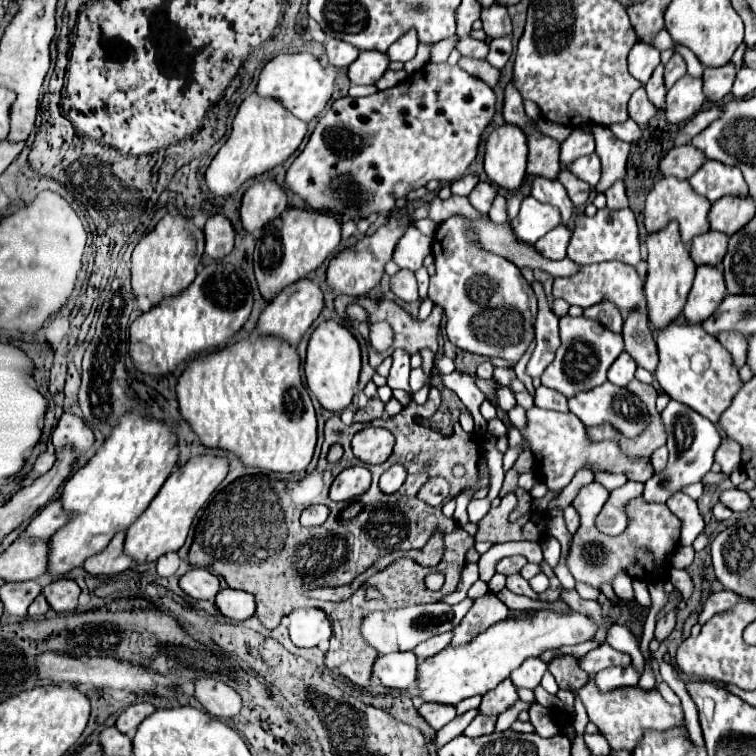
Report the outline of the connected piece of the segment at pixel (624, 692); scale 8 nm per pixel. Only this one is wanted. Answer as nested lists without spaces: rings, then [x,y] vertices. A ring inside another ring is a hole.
[[[589,676],[587,684],[579,690],[579,696],[587,708],[589,720],[599,728],[599,732],[607,738],[613,750],[631,752],[647,728],[669,730],[683,720],[681,706],[665,702],[657,688],[643,690],[635,686],[635,688],[617,688],[615,692],[599,692],[599,688],[595,688],[595,678]]]

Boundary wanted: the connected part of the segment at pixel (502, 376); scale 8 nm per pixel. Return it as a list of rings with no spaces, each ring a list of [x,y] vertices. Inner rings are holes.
[[[495,368],[495,374],[493,378],[501,384],[501,386],[511,386],[513,378],[515,378],[515,372],[511,368]]]

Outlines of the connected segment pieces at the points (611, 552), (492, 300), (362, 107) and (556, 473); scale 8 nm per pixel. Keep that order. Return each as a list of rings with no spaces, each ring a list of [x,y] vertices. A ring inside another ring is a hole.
[[[591,482],[579,490],[571,506],[579,512],[581,516],[581,528],[573,536],[571,552],[567,558],[567,566],[571,568],[571,574],[579,582],[587,582],[595,588],[599,588],[603,582],[611,582],[617,572],[625,570],[633,578],[641,580],[653,580],[653,578],[663,578],[669,558],[677,546],[679,532],[681,532],[681,520],[665,506],[665,504],[647,504],[641,498],[635,498],[627,504],[627,518],[629,526],[625,534],[619,536],[607,536],[601,534],[595,528],[595,518],[601,512],[603,504],[609,498],[609,490],[601,486],[599,482]]]
[[[451,216],[449,220],[439,224],[433,236],[431,250],[437,272],[431,278],[429,298],[433,300],[433,304],[439,304],[447,316],[447,336],[451,344],[471,354],[481,354],[489,358],[499,356],[517,362],[525,354],[531,340],[534,340],[533,324],[538,312],[537,298],[519,268],[511,260],[483,250],[477,240],[471,240],[467,236],[467,220],[463,216]]]
[[[427,62],[421,70],[409,74],[393,88],[379,90],[365,98],[339,98],[329,112],[317,122],[305,150],[287,170],[289,188],[299,194],[307,208],[327,210],[337,218],[359,220],[373,214],[389,214],[395,200],[407,192],[425,186],[429,180],[453,182],[465,176],[469,164],[477,156],[483,130],[495,114],[495,94],[483,80],[463,72],[447,62]]]
[[[533,406],[531,410],[527,410],[527,424],[523,428],[523,434],[529,440],[529,446],[537,464],[541,466],[541,476],[545,486],[549,488],[549,492],[555,492],[555,494],[559,494],[571,482],[571,478],[579,468],[589,468],[593,472],[599,472],[599,470],[617,472],[617,474],[625,474],[629,480],[635,480],[635,482],[647,482],[653,476],[653,466],[647,458],[631,460],[619,450],[615,442],[607,442],[607,440],[591,442],[585,434],[583,422],[579,422],[571,412],[561,414],[561,412]]]

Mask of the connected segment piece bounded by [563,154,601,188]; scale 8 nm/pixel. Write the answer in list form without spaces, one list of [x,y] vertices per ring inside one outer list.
[[[589,154],[589,156],[581,156],[579,160],[573,160],[569,166],[563,166],[565,170],[571,170],[579,180],[589,182],[593,188],[597,186],[599,178],[601,178],[601,164],[599,164],[599,156]]]

